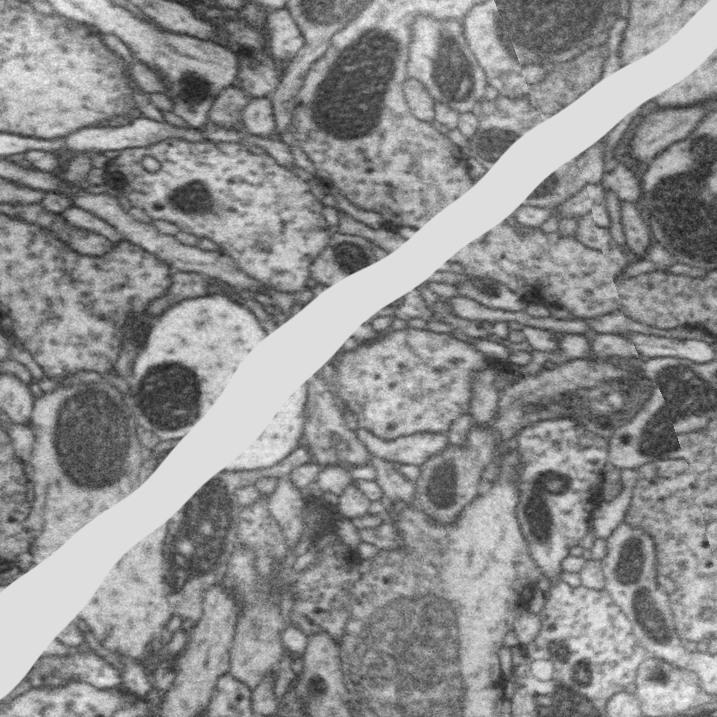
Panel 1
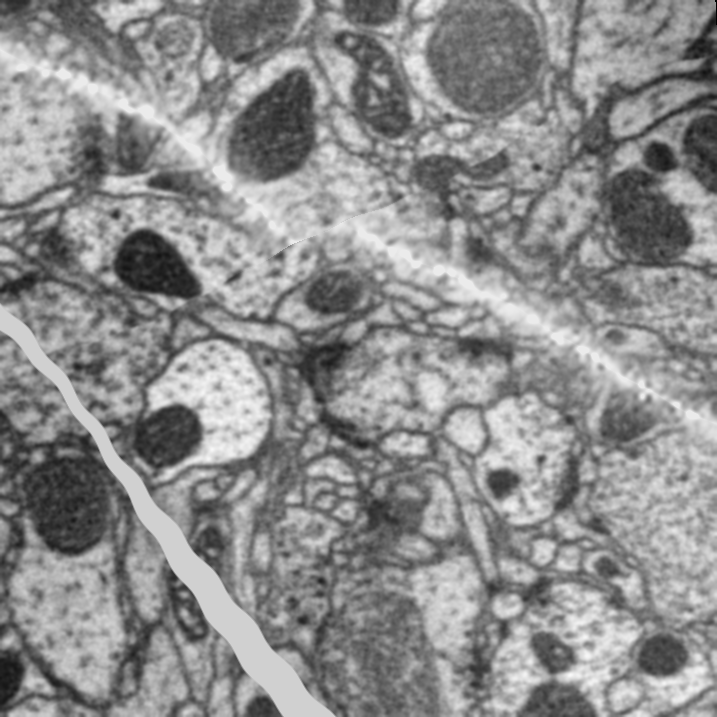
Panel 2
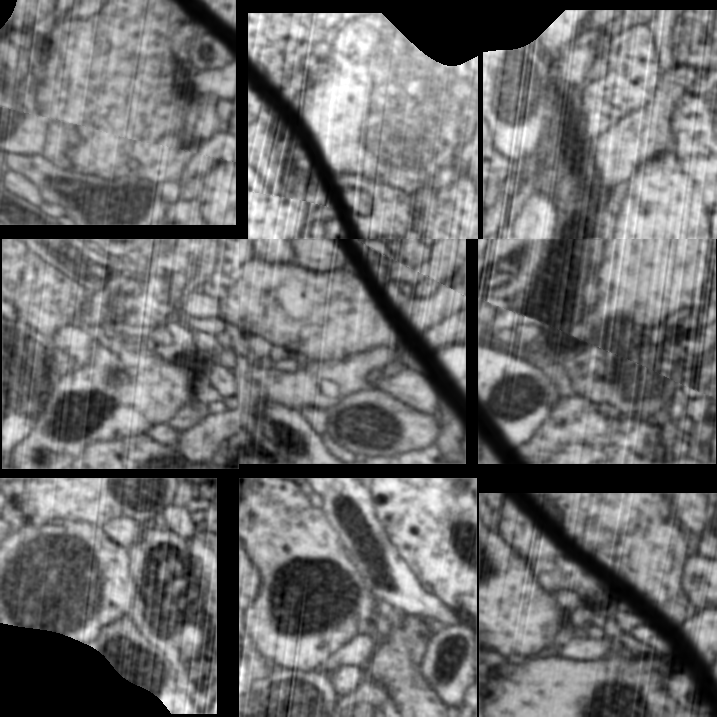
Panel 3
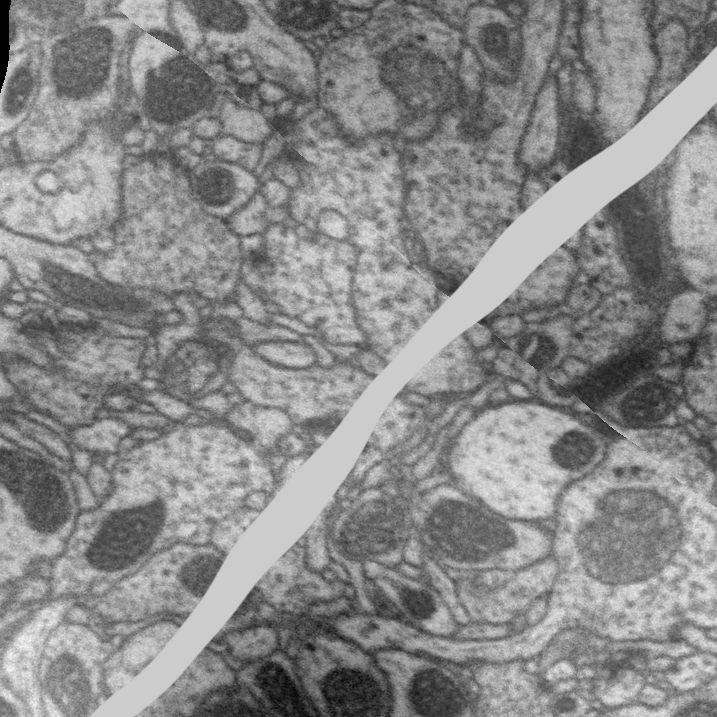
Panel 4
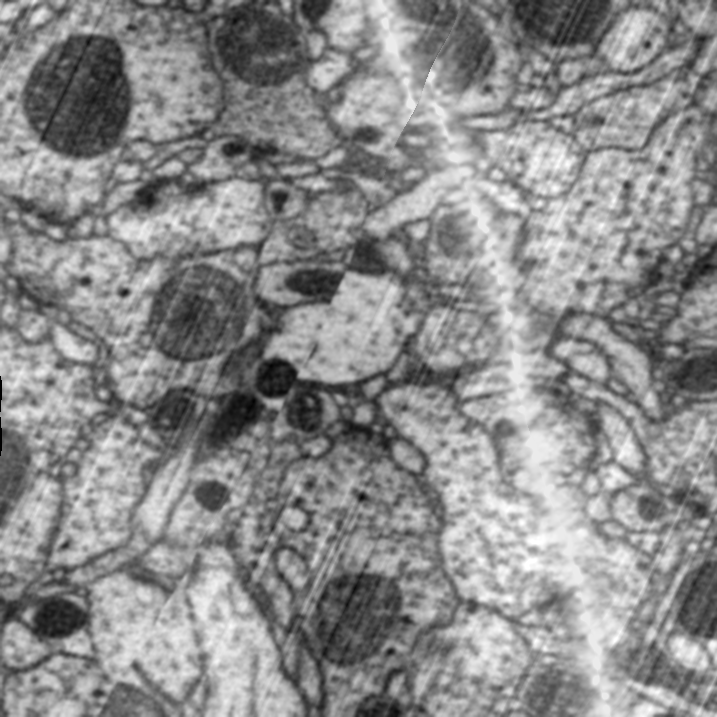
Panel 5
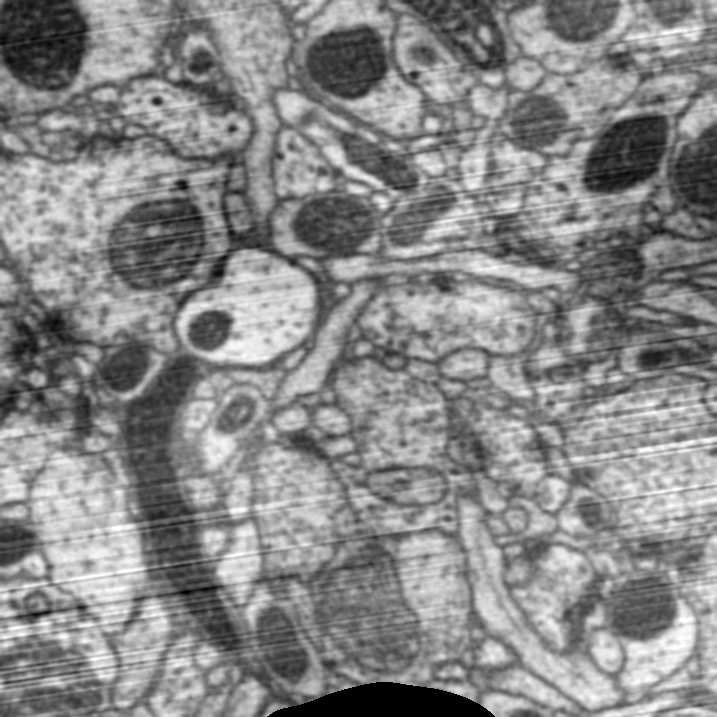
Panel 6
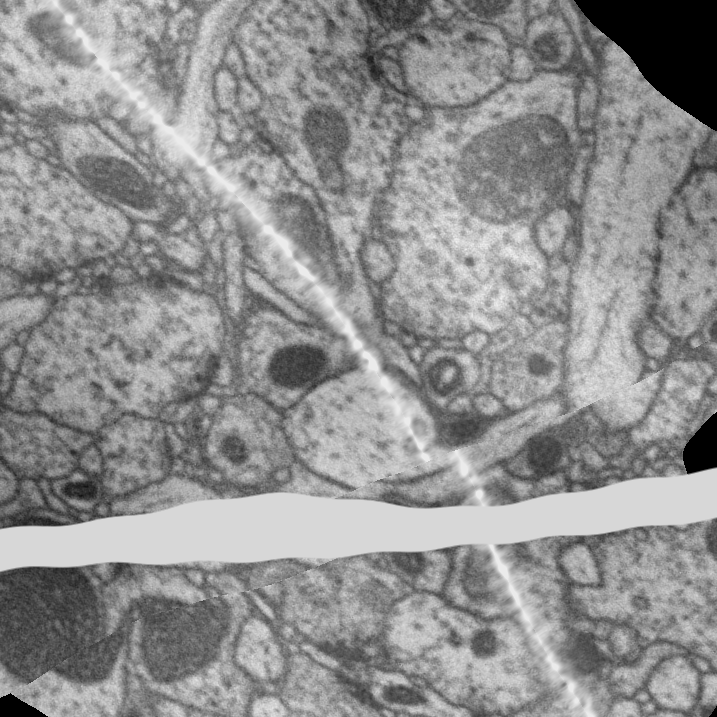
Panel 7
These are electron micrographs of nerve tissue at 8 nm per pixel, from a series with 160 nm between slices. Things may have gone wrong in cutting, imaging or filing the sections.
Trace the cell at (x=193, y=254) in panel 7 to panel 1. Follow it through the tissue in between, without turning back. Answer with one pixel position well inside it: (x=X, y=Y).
(x=414, y=450)

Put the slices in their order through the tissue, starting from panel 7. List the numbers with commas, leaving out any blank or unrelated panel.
7, 5, 4, 6, 3, 2, 1

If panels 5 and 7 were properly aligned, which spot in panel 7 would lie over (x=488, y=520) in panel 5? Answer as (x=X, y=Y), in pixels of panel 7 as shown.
(x=349, y=172)

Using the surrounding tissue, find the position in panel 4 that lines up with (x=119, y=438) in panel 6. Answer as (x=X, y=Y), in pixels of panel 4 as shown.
(x=667, y=329)

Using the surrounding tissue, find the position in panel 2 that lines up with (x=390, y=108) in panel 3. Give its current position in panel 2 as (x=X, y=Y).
(x=394, y=659)

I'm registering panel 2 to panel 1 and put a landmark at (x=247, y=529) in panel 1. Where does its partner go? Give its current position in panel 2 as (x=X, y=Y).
(x=218, y=531)

